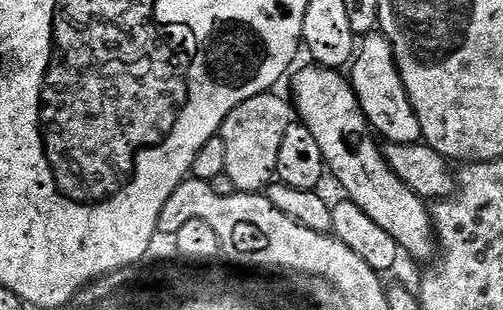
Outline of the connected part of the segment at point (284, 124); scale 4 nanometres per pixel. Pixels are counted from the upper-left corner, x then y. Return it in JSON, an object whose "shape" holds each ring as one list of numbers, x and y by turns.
{"shape":[[267,92,244,100,224,120,220,137,224,140,228,164,227,176,232,180,235,191,244,194,256,194,265,191,275,181,278,172,280,143,284,141,284,132,288,132,292,121,292,106,278,95]]}

